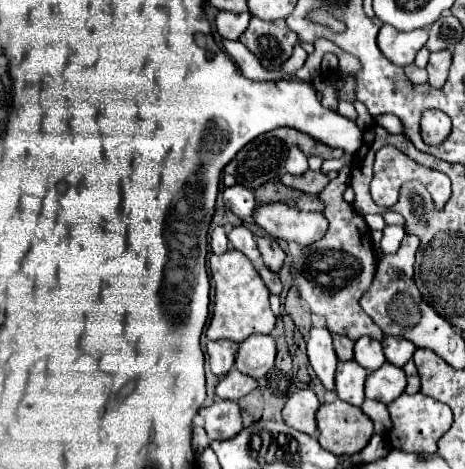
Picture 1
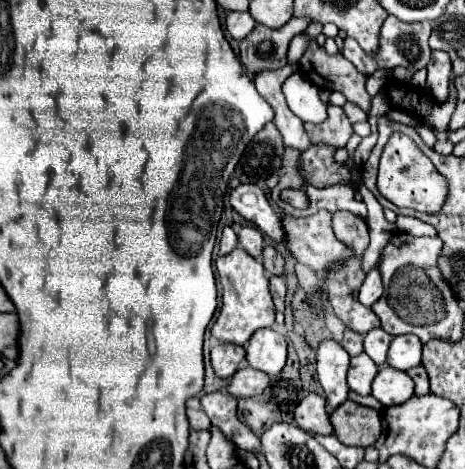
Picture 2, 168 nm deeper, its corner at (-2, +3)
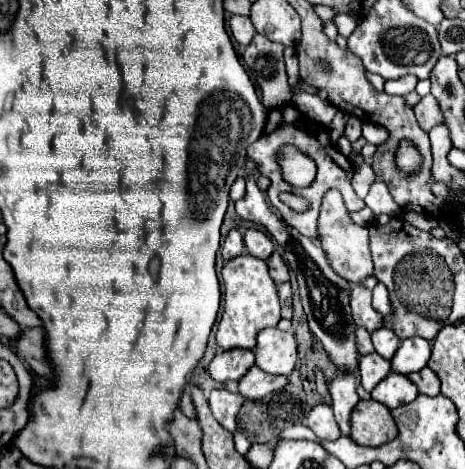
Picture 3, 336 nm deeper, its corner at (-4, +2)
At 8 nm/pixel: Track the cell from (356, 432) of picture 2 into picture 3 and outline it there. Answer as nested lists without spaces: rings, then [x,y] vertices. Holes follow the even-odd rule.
[[[373,399],[359,401],[351,413],[351,439],[359,445],[379,447],[395,439],[397,427],[389,409]]]

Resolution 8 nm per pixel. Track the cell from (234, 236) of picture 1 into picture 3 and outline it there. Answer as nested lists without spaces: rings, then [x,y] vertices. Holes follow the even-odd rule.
[[[255,227],[247,229],[247,233],[245,233],[245,247],[247,247],[247,251],[251,255],[255,255],[255,257],[259,257],[263,261],[267,261],[269,255],[275,251],[273,239],[267,233],[263,233],[263,231],[255,229]]]

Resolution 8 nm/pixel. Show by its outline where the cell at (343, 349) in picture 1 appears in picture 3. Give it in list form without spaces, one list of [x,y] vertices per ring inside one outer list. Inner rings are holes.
[[[361,327],[355,329],[355,341],[357,341],[357,351],[359,355],[367,355],[373,351],[373,343],[371,343],[371,333],[363,331]]]

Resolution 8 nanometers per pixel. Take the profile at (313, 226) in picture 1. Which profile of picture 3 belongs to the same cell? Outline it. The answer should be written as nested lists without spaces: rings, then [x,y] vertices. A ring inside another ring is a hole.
[[[327,191],[323,197],[321,205],[321,215],[319,215],[319,235],[317,239],[321,241],[321,247],[333,267],[333,271],[347,279],[349,283],[361,283],[365,277],[373,275],[373,261],[371,261],[371,249],[369,249],[369,229],[359,227],[349,219],[349,213],[343,205],[341,193],[339,191]]]

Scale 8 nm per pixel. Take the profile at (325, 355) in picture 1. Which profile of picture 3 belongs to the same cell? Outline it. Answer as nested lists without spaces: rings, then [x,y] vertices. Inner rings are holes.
[[[339,371],[331,381],[329,381],[329,393],[331,393],[331,407],[335,413],[335,421],[341,429],[343,435],[349,435],[349,413],[353,411],[353,407],[357,405],[359,397],[355,391],[355,373],[349,371]]]

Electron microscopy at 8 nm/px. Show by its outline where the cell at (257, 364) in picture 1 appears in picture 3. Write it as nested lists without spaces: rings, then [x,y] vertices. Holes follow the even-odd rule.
[[[277,327],[263,329],[257,335],[255,365],[269,375],[291,375],[297,365],[297,343],[293,333]]]

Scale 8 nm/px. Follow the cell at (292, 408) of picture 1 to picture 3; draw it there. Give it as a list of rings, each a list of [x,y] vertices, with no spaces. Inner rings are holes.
[[[319,403],[315,405],[309,415],[307,415],[307,425],[313,429],[313,433],[319,437],[319,439],[327,439],[327,441],[335,441],[339,439],[341,431],[333,419],[333,409],[325,403]]]

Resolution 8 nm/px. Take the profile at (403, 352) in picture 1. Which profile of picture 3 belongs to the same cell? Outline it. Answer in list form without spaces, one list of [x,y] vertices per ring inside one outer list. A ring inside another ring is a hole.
[[[409,337],[401,341],[399,351],[391,359],[391,371],[409,375],[413,371],[421,371],[431,355],[431,347],[423,337]]]

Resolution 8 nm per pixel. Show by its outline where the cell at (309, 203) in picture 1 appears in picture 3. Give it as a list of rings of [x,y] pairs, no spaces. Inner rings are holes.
[[[287,105],[287,107],[277,107],[277,109],[271,109],[269,111],[269,119],[267,119],[267,125],[263,129],[263,135],[259,137],[259,141],[255,141],[253,145],[247,147],[247,155],[259,163],[259,173],[261,175],[267,175],[271,179],[271,185],[267,189],[267,195],[269,195],[269,201],[277,207],[277,211],[281,213],[281,217],[285,219],[287,225],[295,227],[297,231],[301,231],[303,235],[315,239],[315,229],[317,229],[317,215],[319,215],[319,207],[321,207],[321,201],[323,201],[323,195],[331,189],[331,187],[337,187],[339,193],[341,193],[346,207],[350,212],[355,212],[363,209],[366,205],[363,199],[359,199],[351,187],[351,175],[353,175],[353,167],[351,163],[347,161],[347,157],[341,155],[339,147],[335,143],[329,141],[327,137],[327,131],[323,125],[319,123],[313,123],[311,119],[307,119],[305,115],[301,115],[293,105]],[[287,143],[295,143],[295,147],[299,147],[299,151],[303,151],[305,155],[311,155],[311,159],[315,159],[315,165],[317,165],[317,175],[315,175],[315,183],[311,183],[311,187],[301,187],[299,195],[307,197],[311,201],[311,209],[305,211],[305,213],[295,213],[291,211],[287,205],[283,205],[277,195],[283,191],[283,187],[289,187],[289,183],[283,183],[283,173],[279,171],[279,147],[287,145]]]

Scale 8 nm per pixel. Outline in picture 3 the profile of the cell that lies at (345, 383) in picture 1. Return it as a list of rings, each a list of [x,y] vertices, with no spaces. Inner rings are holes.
[[[369,353],[359,359],[359,379],[365,391],[371,391],[381,379],[389,375],[389,371],[391,371],[389,361],[377,353]]]

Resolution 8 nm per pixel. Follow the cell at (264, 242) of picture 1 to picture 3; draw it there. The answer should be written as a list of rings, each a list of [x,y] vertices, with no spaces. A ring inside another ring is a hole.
[[[275,251],[271,257],[269,257],[269,273],[271,273],[271,279],[275,283],[283,283],[283,281],[289,281],[289,269],[283,261],[283,257]]]

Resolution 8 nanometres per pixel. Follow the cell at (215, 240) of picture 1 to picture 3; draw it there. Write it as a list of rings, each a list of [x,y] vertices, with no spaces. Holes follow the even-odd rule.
[[[231,229],[231,231],[227,233],[227,237],[225,237],[225,243],[223,243],[223,251],[221,251],[223,259],[229,261],[229,259],[241,255],[243,249],[245,249],[245,247],[243,247],[243,235],[241,235],[237,229]]]

